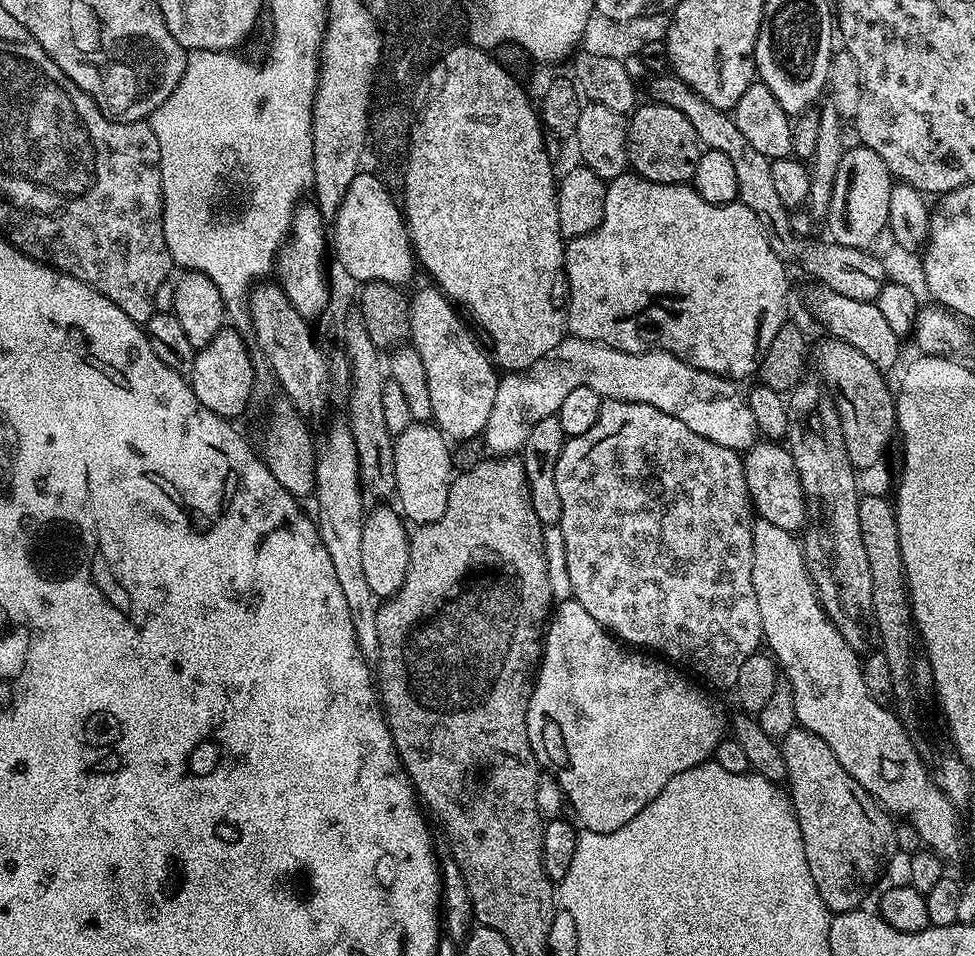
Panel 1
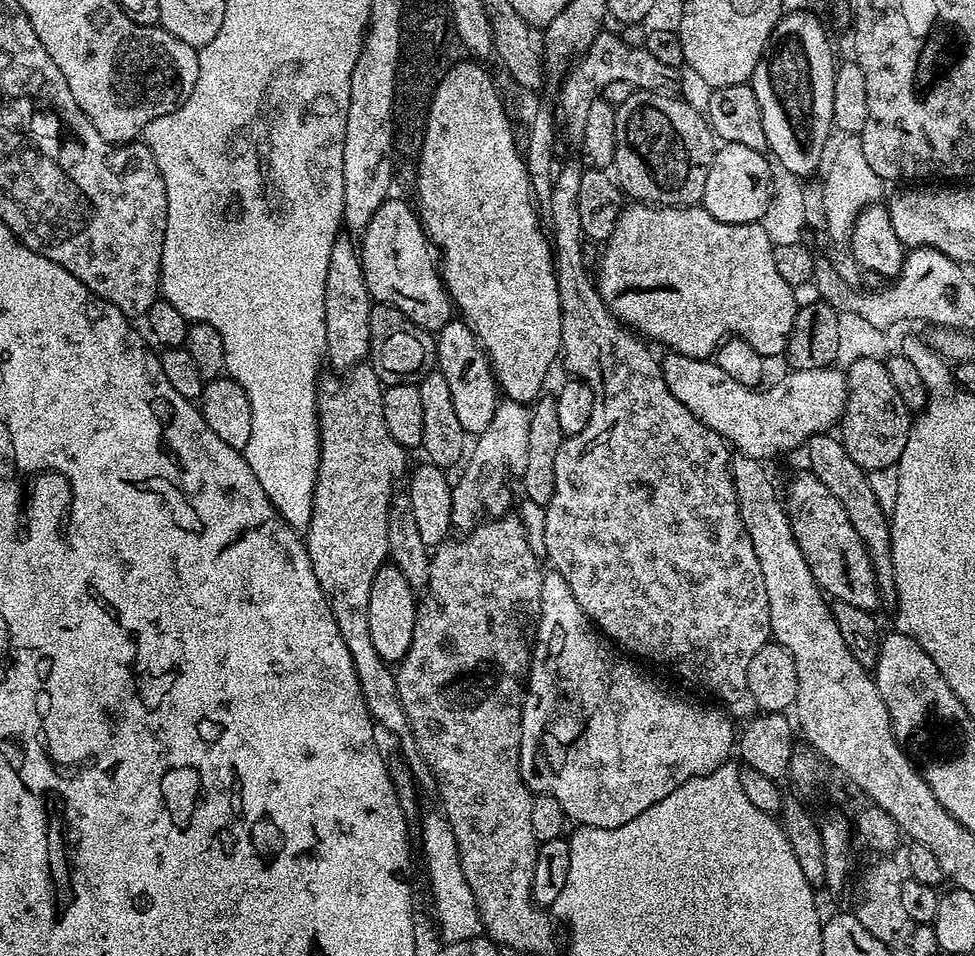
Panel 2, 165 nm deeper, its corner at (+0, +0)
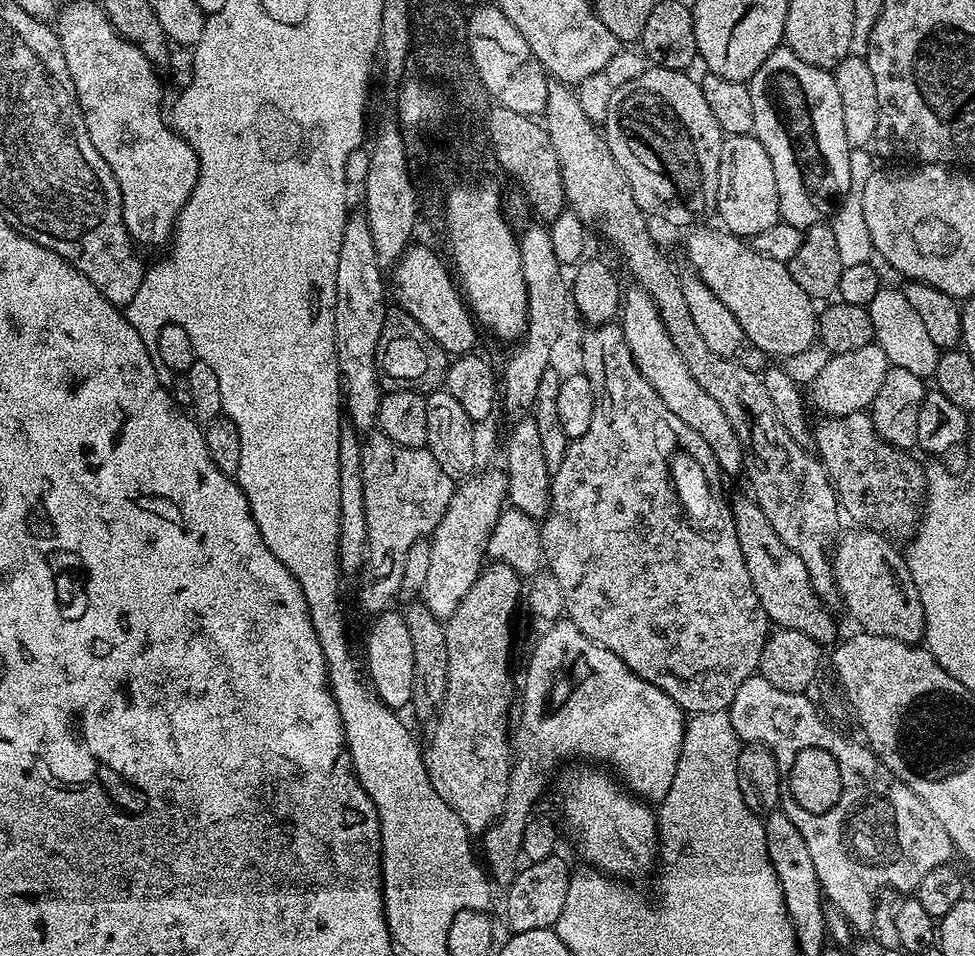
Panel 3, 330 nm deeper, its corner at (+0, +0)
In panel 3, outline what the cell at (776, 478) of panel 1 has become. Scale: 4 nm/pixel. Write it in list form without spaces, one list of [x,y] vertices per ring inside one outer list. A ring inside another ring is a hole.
[[[860,526],[853,529],[839,537],[831,553],[839,599],[844,599],[849,614],[863,631],[894,638],[903,644],[919,645],[924,639],[924,611],[918,586],[910,578],[905,553],[901,549],[899,552],[887,535]]]

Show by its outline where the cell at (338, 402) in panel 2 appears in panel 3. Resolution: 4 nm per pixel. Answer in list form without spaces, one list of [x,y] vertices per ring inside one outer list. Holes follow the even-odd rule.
[[[379,430],[363,441],[362,494],[366,494],[368,561],[358,577],[356,600],[366,611],[379,614],[391,605],[388,603],[395,596],[401,595],[410,546],[419,539],[431,537],[438,522],[442,522],[442,514],[446,514],[446,506],[450,506],[453,491],[450,474],[438,466],[438,458],[426,446],[398,446],[398,442]]]

